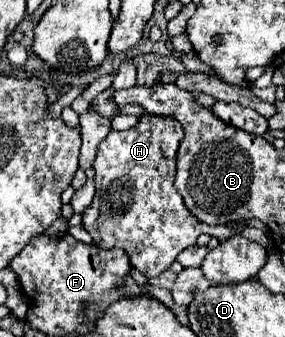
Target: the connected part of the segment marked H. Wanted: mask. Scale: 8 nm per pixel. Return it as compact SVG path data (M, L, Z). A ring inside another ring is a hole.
M140 115L136 127L128 131L110 131L108 137L100 143L98 157L94 161L96 197L92 205L82 213L82 225L92 235L98 247L124 249L130 255L132 267L136 267L148 279L164 273L176 261L180 251L194 247L200 233L211 232L210 226L192 217L192 213L184 207L180 193L174 189L176 151L182 137L182 125L176 119L168 119L162 115Z

